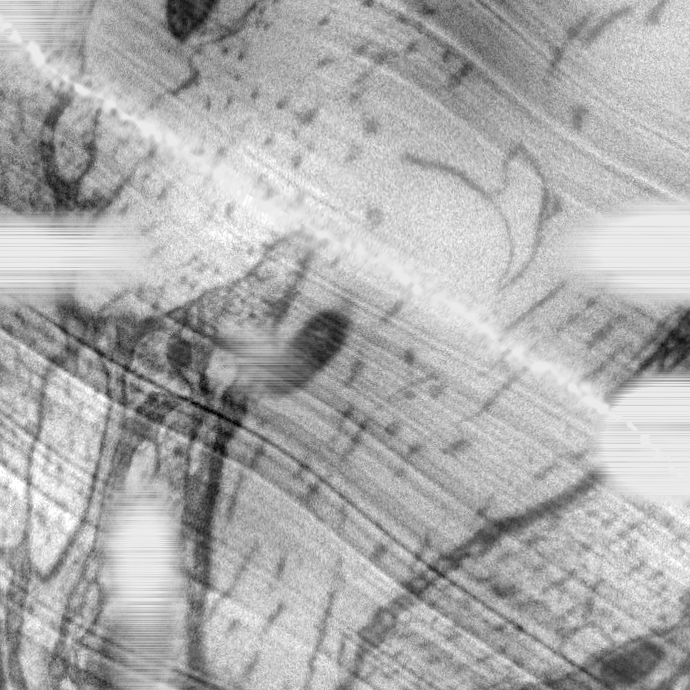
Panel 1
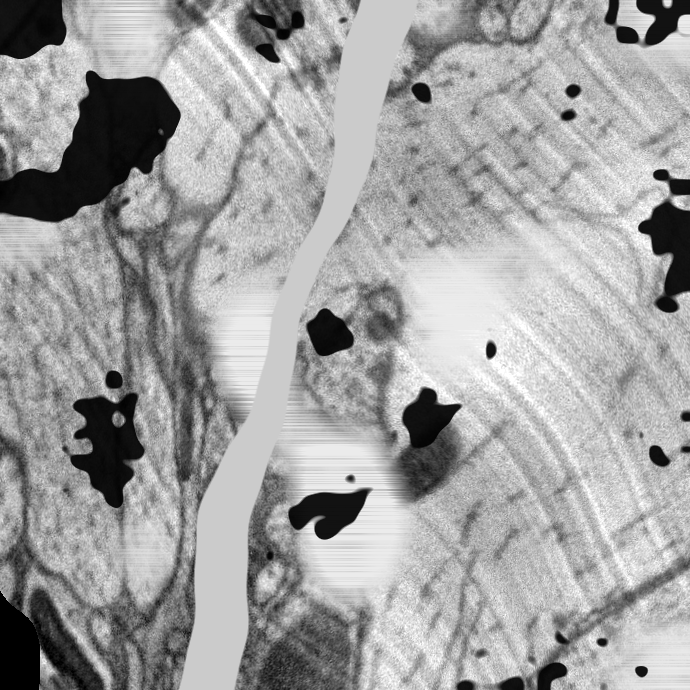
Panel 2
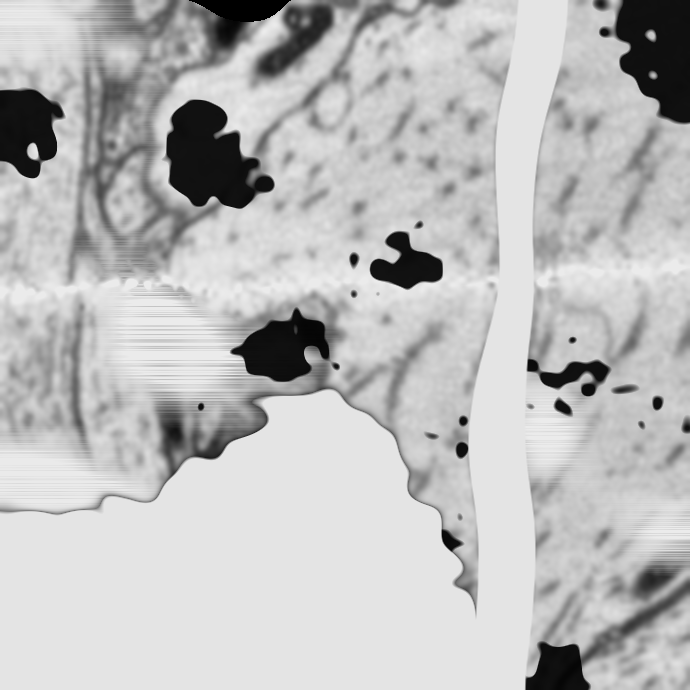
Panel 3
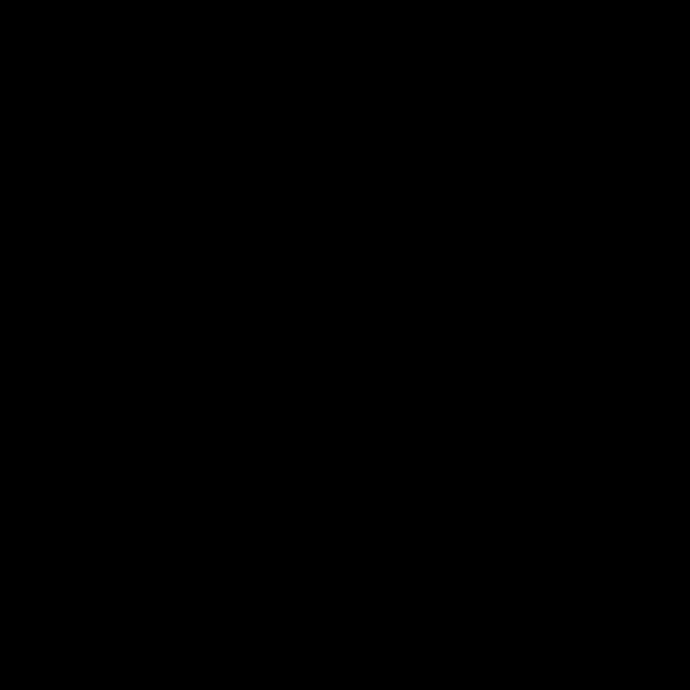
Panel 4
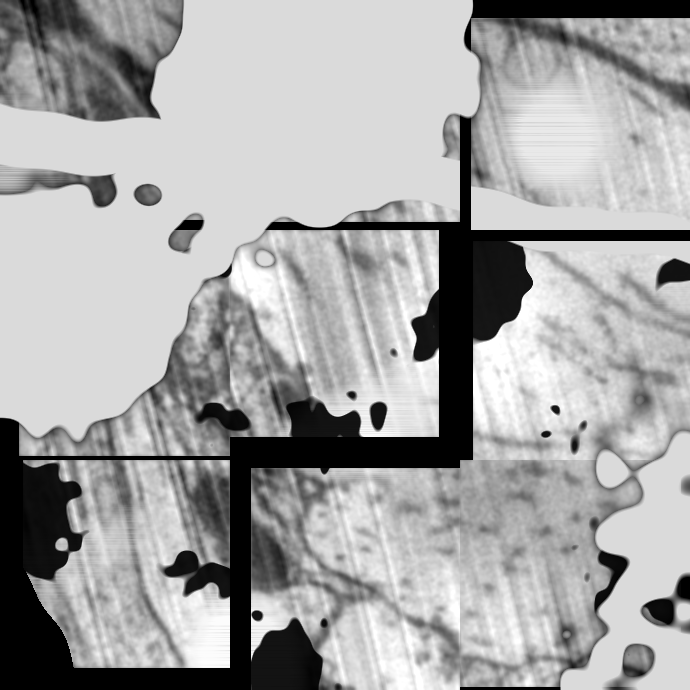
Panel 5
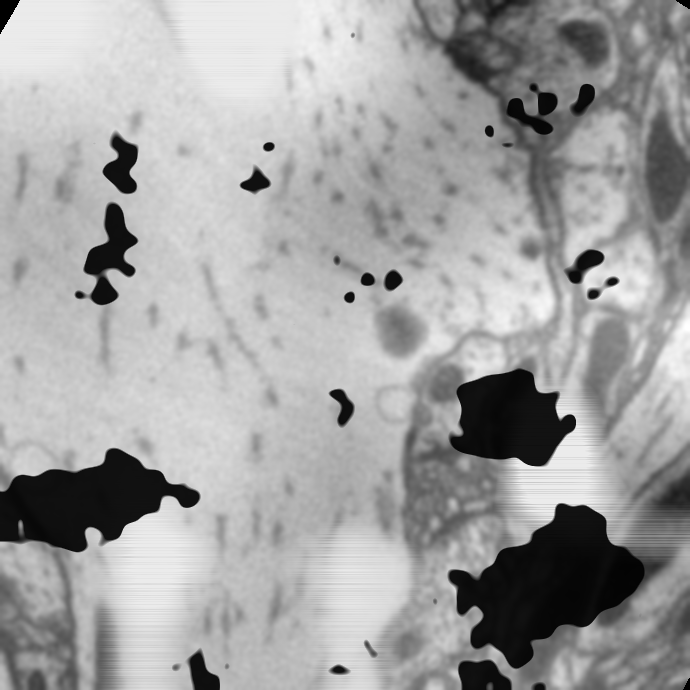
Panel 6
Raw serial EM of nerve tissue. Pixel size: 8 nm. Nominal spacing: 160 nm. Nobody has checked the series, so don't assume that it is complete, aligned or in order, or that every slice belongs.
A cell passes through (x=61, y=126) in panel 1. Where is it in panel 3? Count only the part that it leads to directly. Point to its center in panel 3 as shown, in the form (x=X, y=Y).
(x=128, y=206)

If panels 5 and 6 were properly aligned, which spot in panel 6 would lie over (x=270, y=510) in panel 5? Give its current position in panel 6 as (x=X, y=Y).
(x=548, y=386)

